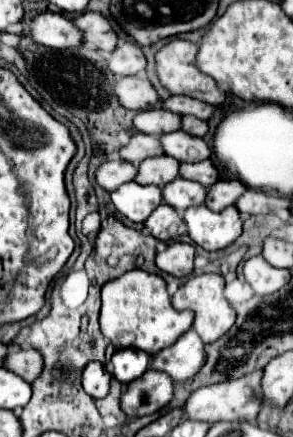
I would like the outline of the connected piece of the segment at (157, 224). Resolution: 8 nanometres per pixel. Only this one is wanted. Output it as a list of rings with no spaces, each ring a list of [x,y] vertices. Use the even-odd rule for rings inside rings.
[[[165,202],[145,220],[145,226],[151,230],[151,234],[157,240],[163,240],[163,242],[169,242],[175,236],[187,234],[187,226],[183,222],[183,216],[173,206],[169,206]]]

